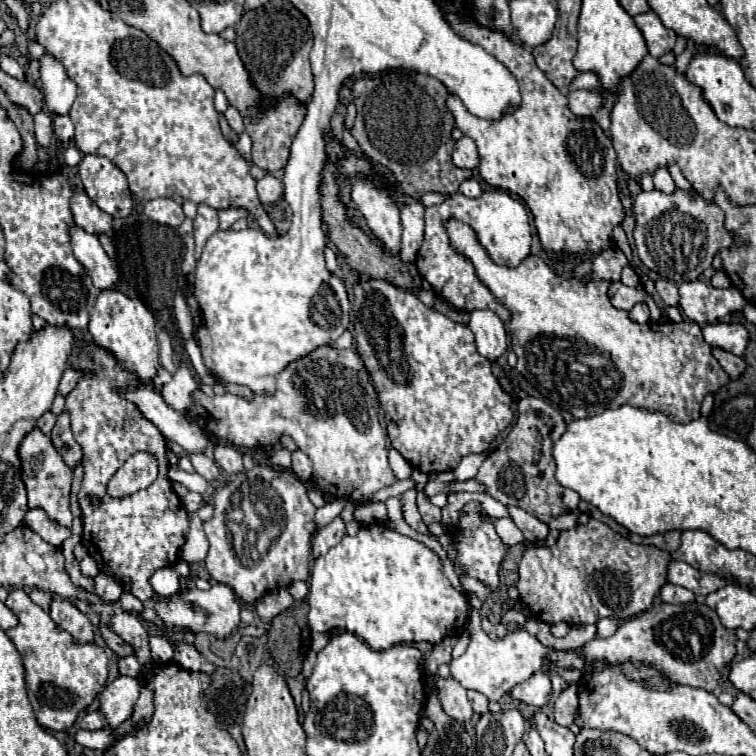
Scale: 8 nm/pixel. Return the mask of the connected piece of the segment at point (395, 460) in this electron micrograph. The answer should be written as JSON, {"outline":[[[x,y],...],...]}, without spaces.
{"outline":[[[392,448],[390,450],[390,454],[388,454],[388,458],[390,458],[390,466],[392,466],[392,472],[394,472],[394,476],[398,478],[398,480],[406,480],[406,478],[410,478],[410,474],[412,474],[412,468],[410,468],[410,464]]]}

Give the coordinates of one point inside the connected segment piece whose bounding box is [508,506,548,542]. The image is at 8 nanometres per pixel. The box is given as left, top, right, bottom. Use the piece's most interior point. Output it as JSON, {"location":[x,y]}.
{"location":[533,530]}

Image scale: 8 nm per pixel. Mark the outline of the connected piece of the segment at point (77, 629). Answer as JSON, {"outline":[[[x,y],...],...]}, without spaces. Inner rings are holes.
{"outline":[[[54,596],[52,602],[50,602],[50,616],[60,628],[70,632],[74,636],[74,640],[92,642],[92,636],[94,636],[92,630],[94,628],[90,624],[90,620],[86,618],[86,614],[82,614],[74,606],[74,602],[60,598],[60,596]]]}

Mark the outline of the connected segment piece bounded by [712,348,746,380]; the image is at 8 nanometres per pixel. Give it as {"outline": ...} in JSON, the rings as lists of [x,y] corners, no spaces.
{"outline":[[[714,348],[712,354],[716,356],[716,360],[720,362],[720,366],[728,372],[728,376],[730,376],[732,380],[740,378],[742,372],[746,370],[744,358],[738,358],[738,356],[734,356],[734,354],[730,354],[730,352],[724,352],[724,350],[718,350],[718,348]]]}

